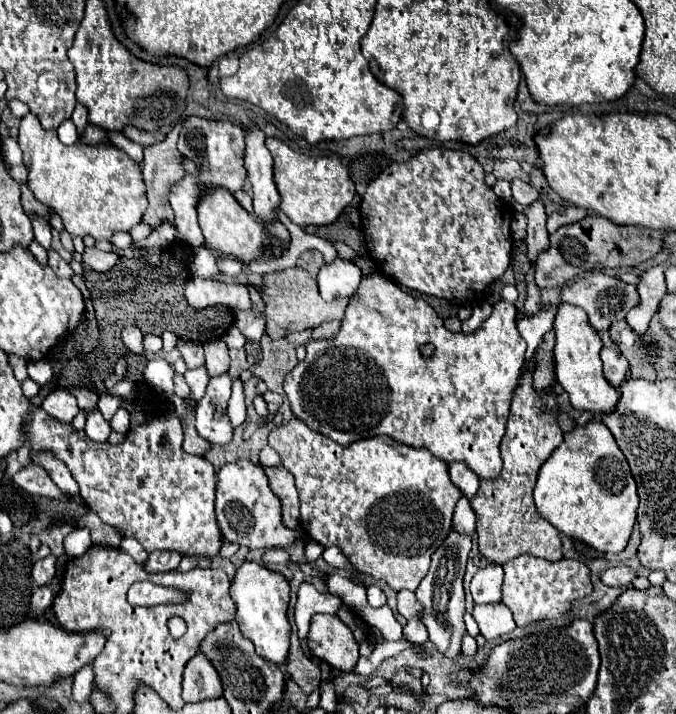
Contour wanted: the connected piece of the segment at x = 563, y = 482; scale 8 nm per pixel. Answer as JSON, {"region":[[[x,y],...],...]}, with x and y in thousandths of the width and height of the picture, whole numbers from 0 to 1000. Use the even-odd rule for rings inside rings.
{"region":[[[886,587],[871,590],[865,598],[851,598],[845,606],[836,609],[833,620],[815,634],[815,640],[797,657],[788,693],[797,718],[806,727],[812,727],[815,735],[824,738],[830,746],[848,755],[859,755],[877,769],[892,775],[919,775],[928,766],[930,752],[936,746],[936,735],[942,730],[942,718],[939,718],[945,707],[942,679],[930,660],[925,637],[913,626],[904,604]]]}

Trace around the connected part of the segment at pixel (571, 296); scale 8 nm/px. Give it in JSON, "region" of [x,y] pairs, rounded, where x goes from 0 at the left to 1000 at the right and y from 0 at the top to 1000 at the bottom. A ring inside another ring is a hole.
{"region":[[[880,380],[880,382],[868,385],[868,388],[845,396],[842,402],[836,402],[830,408],[830,422],[854,427],[854,430],[862,430],[868,436],[871,452],[883,464],[889,464],[889,461],[898,461],[904,452],[925,447],[925,441],[930,438],[930,433],[936,433],[945,424],[945,410],[942,410],[939,399],[922,396],[919,391],[913,391],[907,385],[898,385],[892,380]]]}

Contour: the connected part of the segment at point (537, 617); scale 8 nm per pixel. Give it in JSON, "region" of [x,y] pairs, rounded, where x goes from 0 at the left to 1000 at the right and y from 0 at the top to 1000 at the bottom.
{"region":[[[774,777],[750,786],[744,794],[744,845],[759,856],[768,878],[783,878],[806,867],[830,867],[845,856],[848,842],[865,839],[877,831],[871,794],[851,783],[830,783],[818,789],[809,783],[794,783],[788,777]]]}

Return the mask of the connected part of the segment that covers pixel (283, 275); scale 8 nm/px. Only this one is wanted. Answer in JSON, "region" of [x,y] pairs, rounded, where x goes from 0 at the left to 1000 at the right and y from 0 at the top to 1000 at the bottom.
{"region":[[[442,374],[410,380],[410,382],[395,382],[389,385],[392,402],[389,402],[389,422],[395,427],[395,469],[401,475],[416,475],[419,469],[428,466],[445,466],[451,461],[466,461],[484,450],[504,450],[510,430],[516,427],[516,419],[507,422],[478,422],[472,416],[472,399],[469,394]]]}

